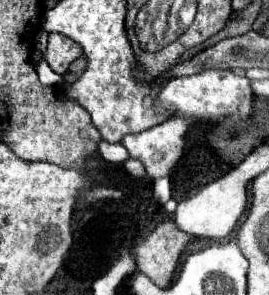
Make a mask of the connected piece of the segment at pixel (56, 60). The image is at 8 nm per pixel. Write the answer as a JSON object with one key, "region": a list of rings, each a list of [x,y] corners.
{"region":[[[50,33],[46,61],[54,73],[64,75],[78,57],[82,57],[82,47],[76,41],[72,41],[70,37],[64,37],[60,33]]]}

